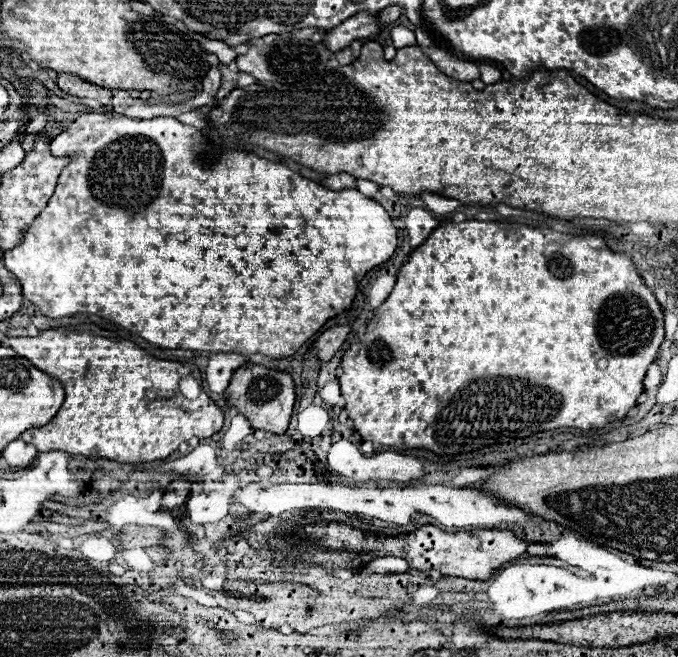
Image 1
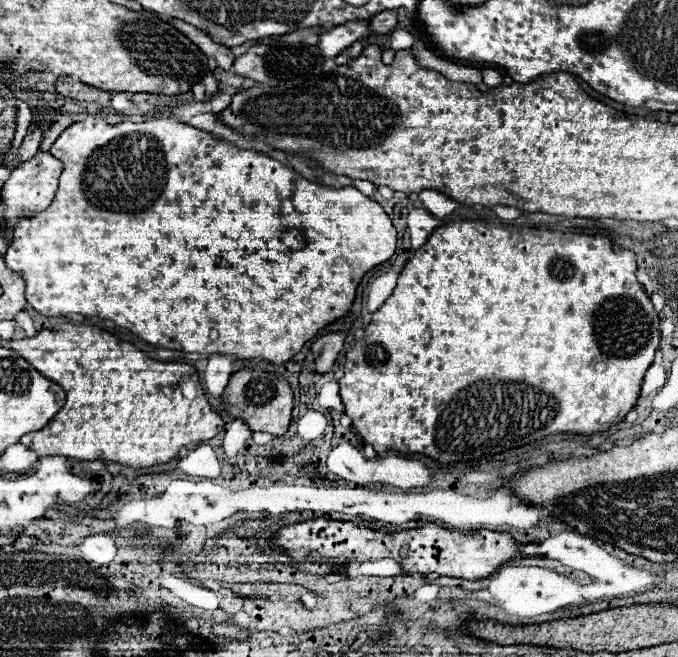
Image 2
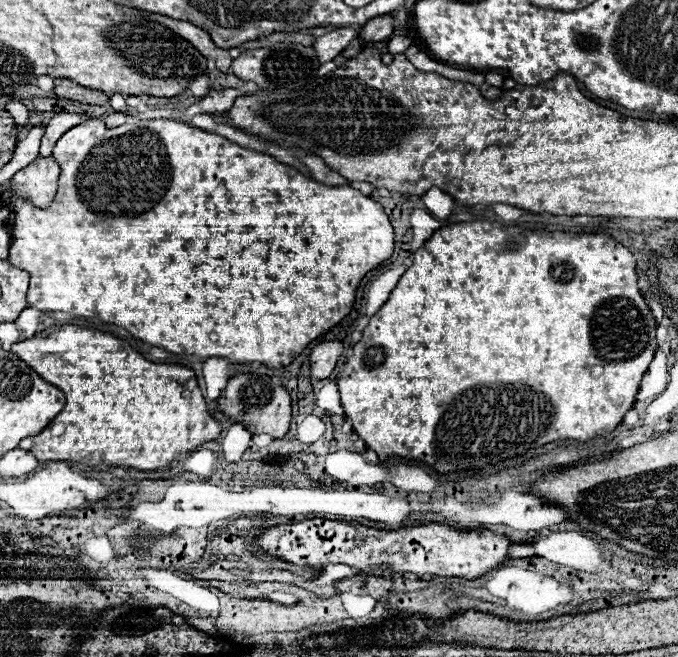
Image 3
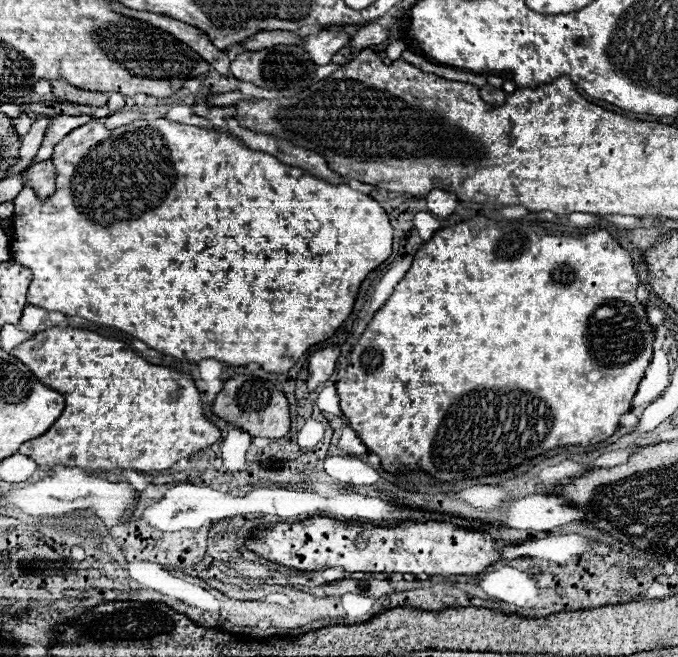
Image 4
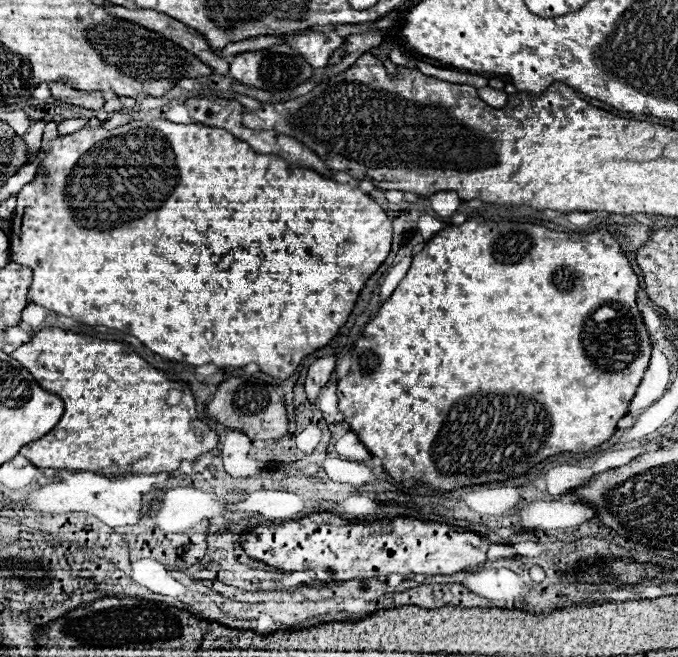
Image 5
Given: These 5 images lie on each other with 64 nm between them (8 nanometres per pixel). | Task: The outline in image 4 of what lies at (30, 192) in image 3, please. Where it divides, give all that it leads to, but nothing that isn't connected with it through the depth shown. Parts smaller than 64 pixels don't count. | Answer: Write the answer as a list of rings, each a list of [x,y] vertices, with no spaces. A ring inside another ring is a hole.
[[[52,160],[36,162],[30,168],[26,168],[20,176],[22,176],[22,184],[32,188],[40,200],[46,200],[50,194],[54,194],[56,170]]]

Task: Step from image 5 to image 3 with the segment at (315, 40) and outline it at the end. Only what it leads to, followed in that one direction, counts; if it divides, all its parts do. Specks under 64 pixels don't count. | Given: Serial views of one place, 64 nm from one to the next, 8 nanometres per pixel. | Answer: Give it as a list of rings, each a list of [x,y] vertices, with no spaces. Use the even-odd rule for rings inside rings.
[[[352,26],[346,28],[336,28],[324,36],[318,36],[314,42],[314,50],[320,62],[330,62],[334,60],[354,38],[358,38],[358,30]]]

